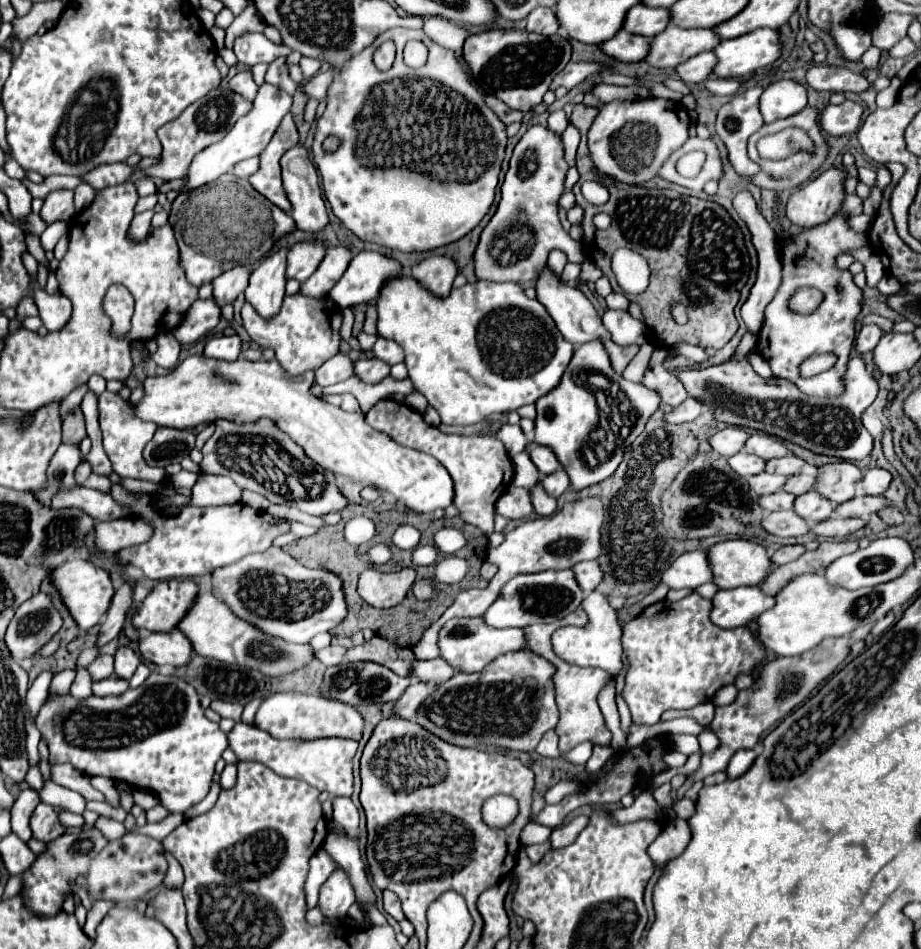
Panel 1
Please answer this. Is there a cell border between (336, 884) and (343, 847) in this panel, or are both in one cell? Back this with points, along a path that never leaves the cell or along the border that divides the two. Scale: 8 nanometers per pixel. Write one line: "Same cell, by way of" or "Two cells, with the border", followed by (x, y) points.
Two cells, with the border (337, 865), (340, 866), (340, 868), (343, 869), (343, 871), (347, 874), (351, 887), (354, 889), (356, 895), (356, 902)

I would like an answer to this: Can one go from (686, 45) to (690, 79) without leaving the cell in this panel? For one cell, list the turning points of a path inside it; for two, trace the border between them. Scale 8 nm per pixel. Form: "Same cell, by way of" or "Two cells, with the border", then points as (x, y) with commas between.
Two cells, with the border (674, 68), (677, 65), (683, 63), (683, 61), (686, 61), (687, 59), (690, 59), (691, 57), (698, 55), (699, 53), (705, 51), (712, 51)

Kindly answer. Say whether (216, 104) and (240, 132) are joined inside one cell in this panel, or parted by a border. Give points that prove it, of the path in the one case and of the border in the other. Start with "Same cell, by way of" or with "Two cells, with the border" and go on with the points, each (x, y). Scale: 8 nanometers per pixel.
Two cells, with the border (187, 176), (189, 167), (196, 154), (199, 154), (208, 146), (223, 140), (230, 131), (230, 128), (252, 109), (252, 102)

